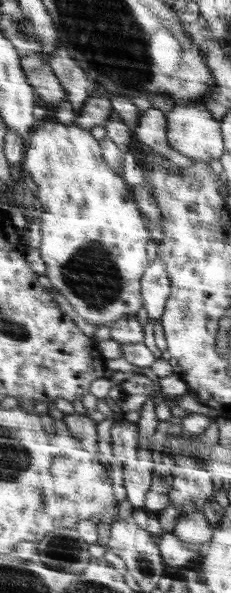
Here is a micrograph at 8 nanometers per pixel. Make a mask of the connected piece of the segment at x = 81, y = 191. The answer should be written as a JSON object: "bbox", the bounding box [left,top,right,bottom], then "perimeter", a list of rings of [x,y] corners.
{"bbox":[20,120,150,326],"perimeter":[[[57,120],[54,122],[47,121],[42,123],[32,134],[31,138],[26,140],[26,150],[24,159],[20,163],[21,167],[21,183],[26,190],[32,193],[36,199],[40,200],[42,207],[42,216],[39,217],[38,223],[42,230],[42,240],[40,245],[40,257],[46,264],[46,273],[48,280],[72,304],[72,308],[78,312],[79,316],[84,318],[86,322],[94,323],[96,326],[107,325],[113,321],[125,318],[127,315],[136,314],[142,308],[142,278],[146,266],[148,266],[149,258],[146,258],[146,249],[148,240],[150,240],[150,232],[148,232],[148,222],[142,216],[142,212],[138,210],[132,192],[128,190],[128,184],[118,176],[118,173],[112,168],[103,156],[103,148],[98,146],[98,140],[90,136],[90,132],[78,128],[75,124],[67,126],[60,124]]]}

